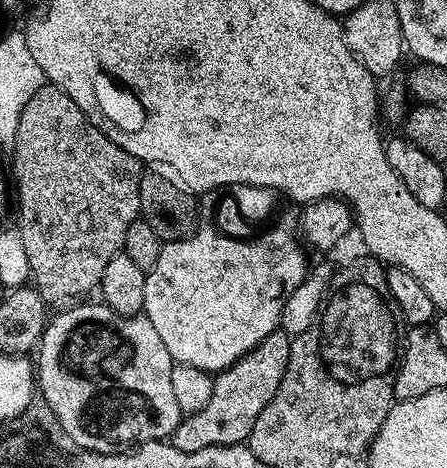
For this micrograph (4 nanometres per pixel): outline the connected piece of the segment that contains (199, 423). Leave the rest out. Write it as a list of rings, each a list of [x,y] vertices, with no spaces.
[[[283,329],[274,330],[257,348],[238,358],[228,370],[218,371],[214,375],[213,396],[209,404],[205,404],[201,412],[188,414],[180,421],[169,439],[171,445],[181,452],[201,452],[201,448],[246,443],[257,416],[261,416],[265,404],[269,404],[277,388],[281,388],[281,380],[289,364],[291,339],[292,335]]]

